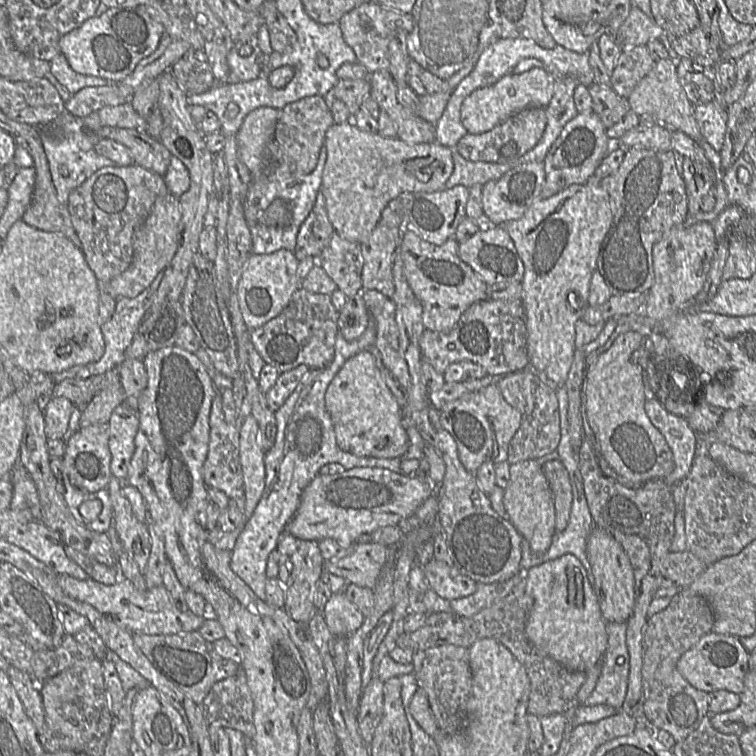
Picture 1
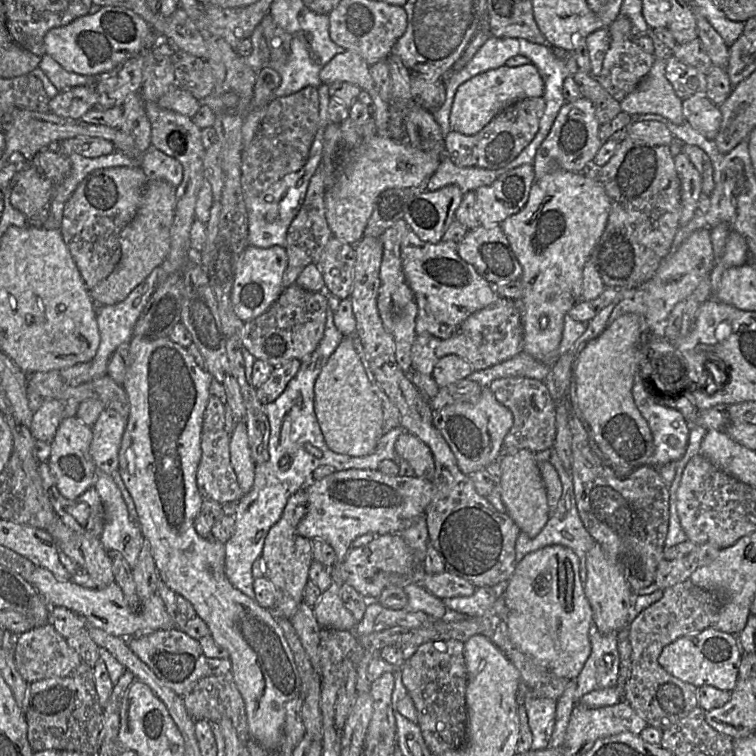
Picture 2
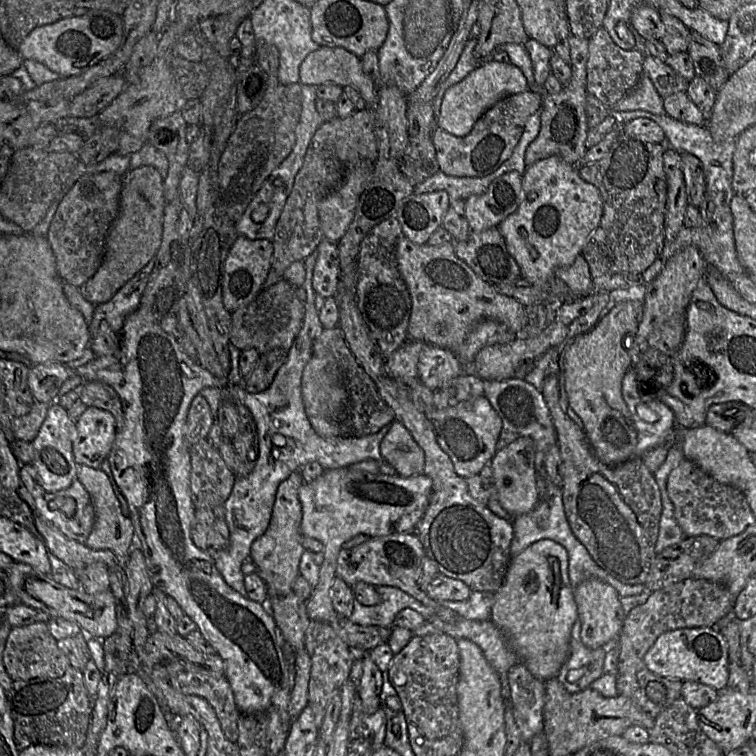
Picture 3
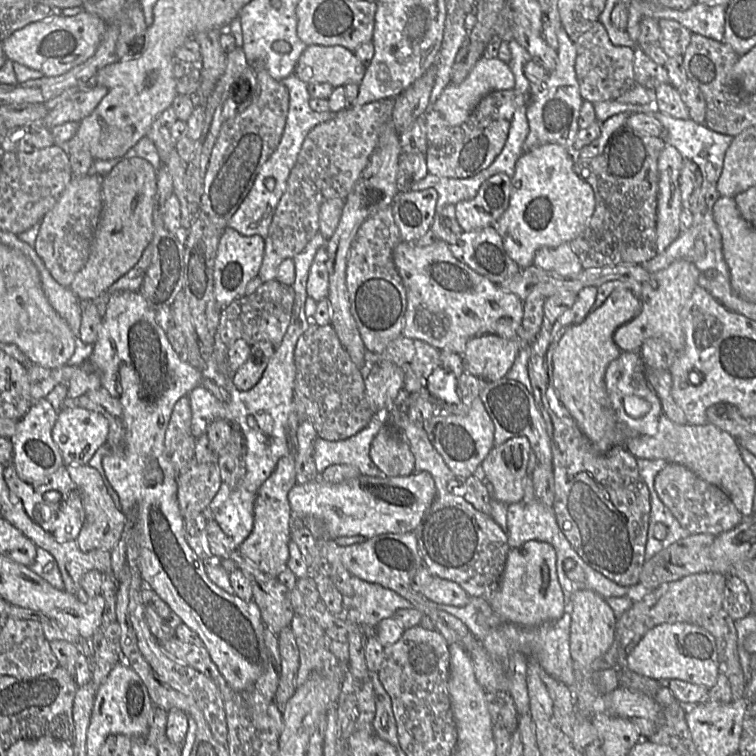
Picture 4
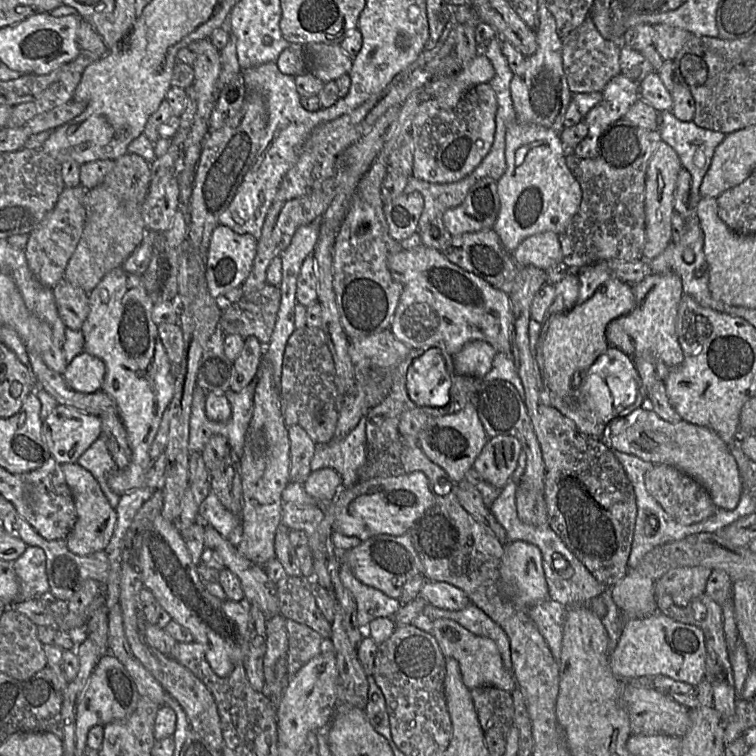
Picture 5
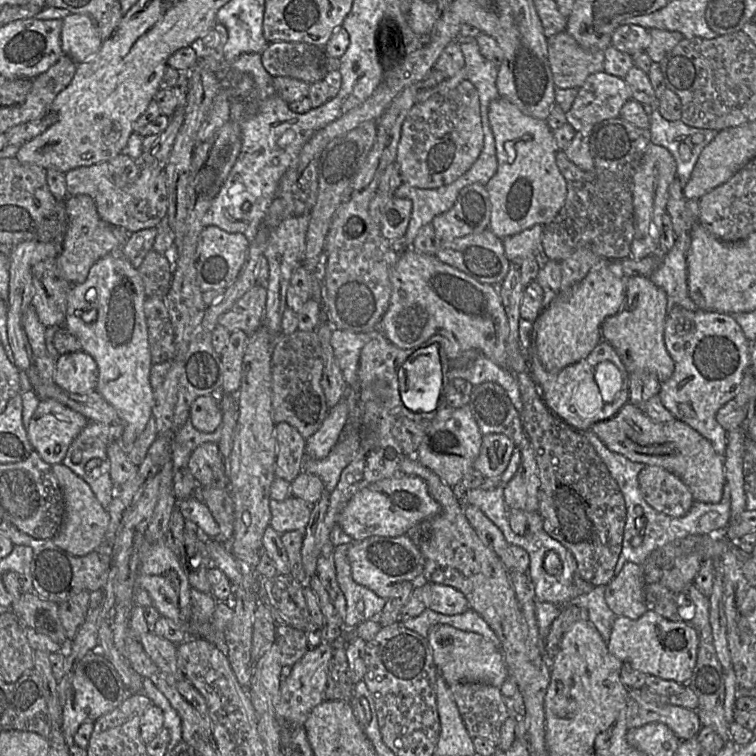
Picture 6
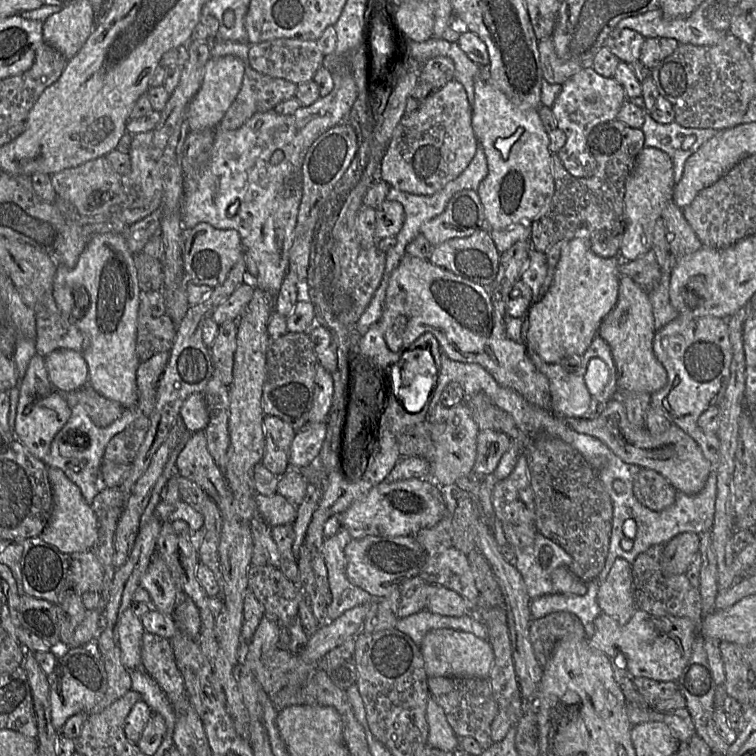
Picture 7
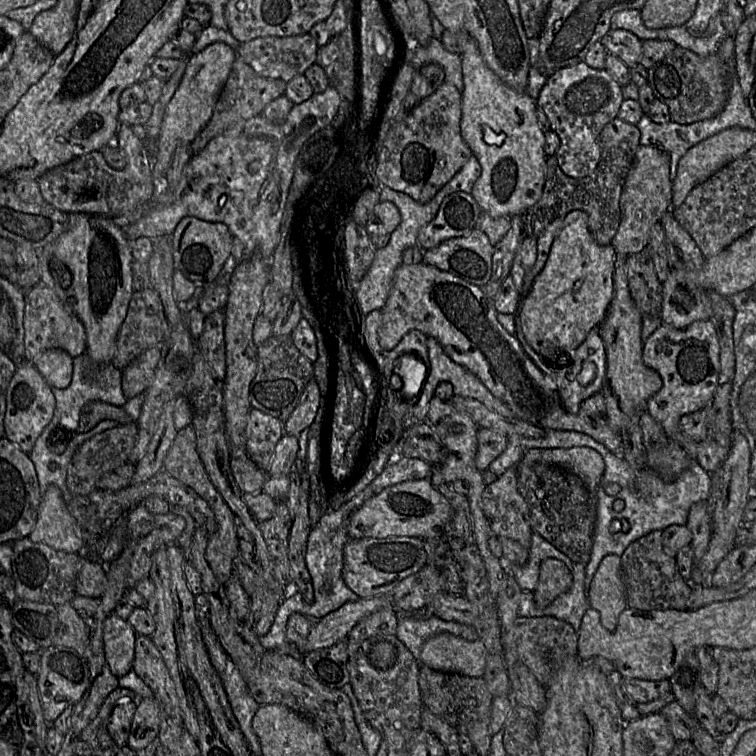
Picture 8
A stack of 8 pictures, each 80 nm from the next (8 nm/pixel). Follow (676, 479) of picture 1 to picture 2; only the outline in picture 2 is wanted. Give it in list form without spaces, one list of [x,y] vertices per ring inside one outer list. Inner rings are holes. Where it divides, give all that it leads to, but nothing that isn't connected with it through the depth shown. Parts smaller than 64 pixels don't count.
[[[639,376],[635,377],[632,395],[653,436],[654,453],[651,466],[658,471],[659,467],[681,459],[690,433],[690,425],[683,415],[660,404]]]

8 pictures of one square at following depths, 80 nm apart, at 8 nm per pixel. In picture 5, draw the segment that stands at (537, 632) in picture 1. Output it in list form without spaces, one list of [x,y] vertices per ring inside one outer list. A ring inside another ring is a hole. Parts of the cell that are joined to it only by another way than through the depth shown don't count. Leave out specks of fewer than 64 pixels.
[[[524,541],[505,544],[500,591],[506,599],[525,608],[549,599],[543,557],[537,546]]]

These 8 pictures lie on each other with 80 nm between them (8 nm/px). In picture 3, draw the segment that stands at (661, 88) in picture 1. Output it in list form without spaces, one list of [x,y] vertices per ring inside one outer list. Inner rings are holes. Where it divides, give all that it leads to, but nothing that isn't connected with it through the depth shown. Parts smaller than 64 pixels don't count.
[[[642,75],[636,87],[611,108],[620,112],[643,110],[656,115],[666,114],[663,98],[657,92],[651,80],[644,75]]]

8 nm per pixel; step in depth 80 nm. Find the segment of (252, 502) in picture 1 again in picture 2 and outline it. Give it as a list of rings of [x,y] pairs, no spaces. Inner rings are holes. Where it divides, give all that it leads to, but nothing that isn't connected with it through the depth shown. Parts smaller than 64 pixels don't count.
[[[245,421],[236,424],[231,432],[230,461],[242,495],[246,494],[253,486],[256,464],[251,456]]]

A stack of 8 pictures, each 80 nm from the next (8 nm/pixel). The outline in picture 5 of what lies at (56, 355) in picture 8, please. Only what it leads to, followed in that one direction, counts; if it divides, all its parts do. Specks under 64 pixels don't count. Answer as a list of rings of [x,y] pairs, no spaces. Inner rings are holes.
[[[82,352],[67,363],[62,373],[66,385],[73,391],[90,394],[101,391],[105,365],[97,357]]]

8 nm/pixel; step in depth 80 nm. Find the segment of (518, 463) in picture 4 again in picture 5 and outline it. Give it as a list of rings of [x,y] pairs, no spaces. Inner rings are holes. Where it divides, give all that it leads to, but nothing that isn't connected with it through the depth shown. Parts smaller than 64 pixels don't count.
[[[513,436],[489,438],[473,468],[485,481],[502,489],[511,481],[522,451],[521,442]]]

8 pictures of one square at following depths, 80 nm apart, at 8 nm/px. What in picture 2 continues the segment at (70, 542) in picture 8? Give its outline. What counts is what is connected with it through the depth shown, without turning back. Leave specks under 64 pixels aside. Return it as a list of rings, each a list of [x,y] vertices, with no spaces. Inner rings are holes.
[[[99,472],[93,487],[99,494],[105,511],[105,523],[99,539],[107,550],[117,550],[133,567],[145,541],[141,529],[129,512],[114,479]]]

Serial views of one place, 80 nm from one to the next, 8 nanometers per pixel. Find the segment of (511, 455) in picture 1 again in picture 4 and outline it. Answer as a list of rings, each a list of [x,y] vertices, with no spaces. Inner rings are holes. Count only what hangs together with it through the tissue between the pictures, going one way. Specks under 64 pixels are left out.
[[[505,377],[487,382],[478,397],[494,423],[494,446],[499,446],[511,438],[524,436],[529,440],[538,465],[551,466],[552,450],[546,423],[535,403],[531,389],[521,382]]]

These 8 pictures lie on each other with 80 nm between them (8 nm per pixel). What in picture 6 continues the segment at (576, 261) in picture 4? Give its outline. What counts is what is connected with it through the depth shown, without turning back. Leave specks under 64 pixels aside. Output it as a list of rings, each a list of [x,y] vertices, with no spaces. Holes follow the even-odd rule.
[[[534,225],[518,234],[502,239],[505,255],[512,261],[536,257],[541,253],[542,225]]]

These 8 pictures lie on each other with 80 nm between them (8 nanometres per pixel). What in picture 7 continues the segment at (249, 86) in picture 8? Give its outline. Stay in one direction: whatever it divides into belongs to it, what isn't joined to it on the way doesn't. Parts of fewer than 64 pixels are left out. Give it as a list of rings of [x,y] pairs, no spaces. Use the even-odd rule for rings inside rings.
[[[246,63],[240,91],[215,130],[237,129],[254,114],[273,110],[279,103],[294,98],[296,91],[297,84],[265,76]]]

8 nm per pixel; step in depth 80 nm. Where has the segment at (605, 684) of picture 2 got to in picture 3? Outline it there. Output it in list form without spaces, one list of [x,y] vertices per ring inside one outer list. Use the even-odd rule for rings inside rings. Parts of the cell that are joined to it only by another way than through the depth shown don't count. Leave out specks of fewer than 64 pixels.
[[[577,620],[572,628],[572,638],[570,641],[570,653],[566,662],[561,667],[556,678],[570,693],[577,693],[584,690],[598,678],[606,673],[616,675],[617,682],[617,665],[619,657],[619,643],[618,638],[612,640],[606,645],[590,649],[586,647],[580,639],[580,622]]]

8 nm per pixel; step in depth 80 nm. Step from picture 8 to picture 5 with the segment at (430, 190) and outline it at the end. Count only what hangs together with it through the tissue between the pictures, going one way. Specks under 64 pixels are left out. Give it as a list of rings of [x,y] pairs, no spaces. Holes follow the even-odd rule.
[[[489,83],[473,87],[454,108],[441,106],[435,98],[420,102],[411,122],[414,145],[411,177],[445,184],[457,182],[471,174],[493,145],[497,110],[497,97]]]

